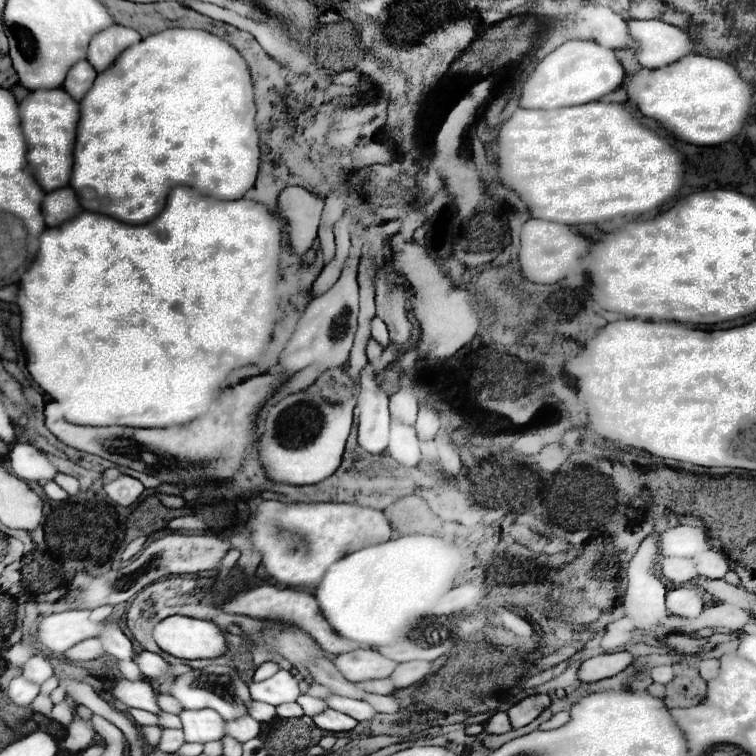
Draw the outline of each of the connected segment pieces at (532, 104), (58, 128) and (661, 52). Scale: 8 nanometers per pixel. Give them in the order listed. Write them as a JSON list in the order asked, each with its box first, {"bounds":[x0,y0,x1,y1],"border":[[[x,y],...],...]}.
[{"bounds":[520,41,624,109],"border":[[[568,41],[538,63],[522,89],[520,107],[524,109],[556,109],[568,105],[582,105],[598,101],[600,97],[616,91],[624,81],[624,67],[614,49],[590,41]]]},{"bounds":[20,89,78,191],"border":[[[38,89],[32,91],[20,103],[22,131],[28,141],[28,163],[44,191],[54,191],[70,183],[70,171],[74,165],[74,135],[78,127],[78,101],[74,101],[62,89]]]},{"bounds":[628,19,694,69],"border":[[[656,19],[654,21],[628,21],[628,27],[630,27],[630,35],[632,35],[632,49],[634,49],[640,65],[646,69],[666,67],[666,65],[682,59],[682,55],[694,53],[694,41],[692,41],[690,33],[680,27],[674,27],[670,23],[656,21]]]}]

